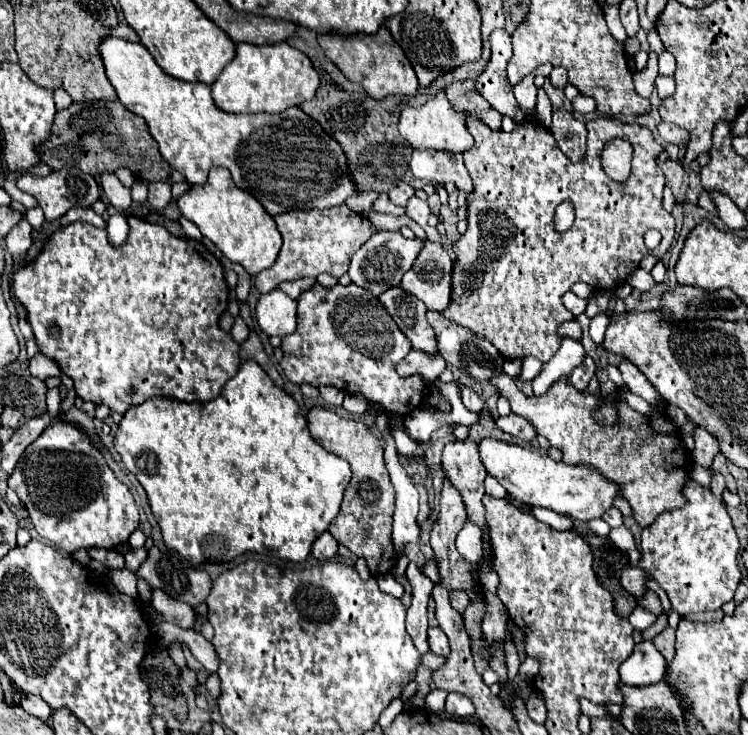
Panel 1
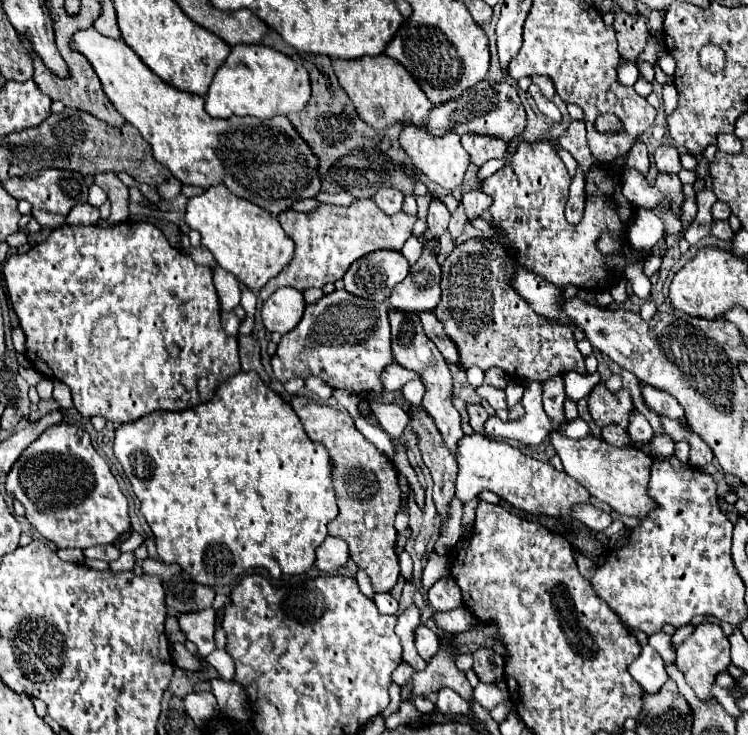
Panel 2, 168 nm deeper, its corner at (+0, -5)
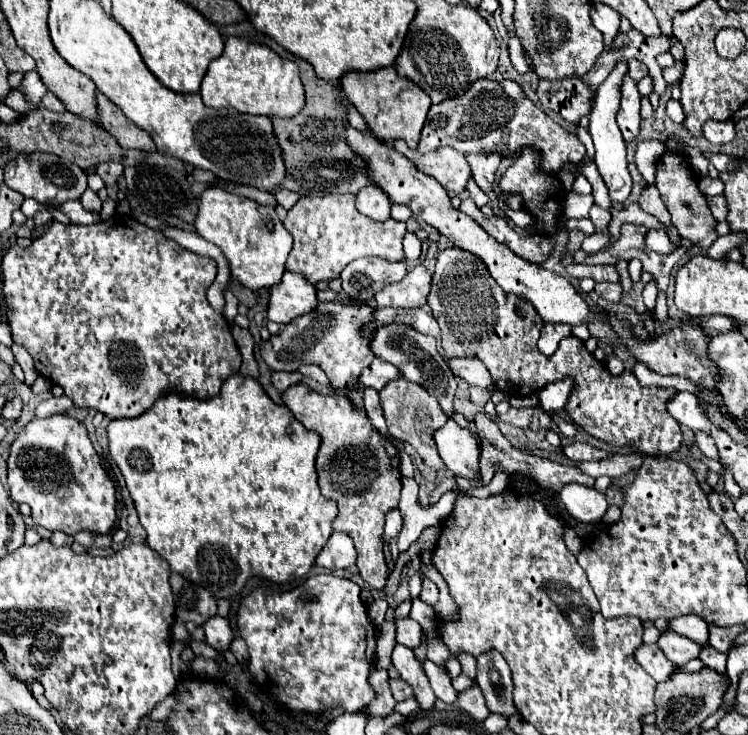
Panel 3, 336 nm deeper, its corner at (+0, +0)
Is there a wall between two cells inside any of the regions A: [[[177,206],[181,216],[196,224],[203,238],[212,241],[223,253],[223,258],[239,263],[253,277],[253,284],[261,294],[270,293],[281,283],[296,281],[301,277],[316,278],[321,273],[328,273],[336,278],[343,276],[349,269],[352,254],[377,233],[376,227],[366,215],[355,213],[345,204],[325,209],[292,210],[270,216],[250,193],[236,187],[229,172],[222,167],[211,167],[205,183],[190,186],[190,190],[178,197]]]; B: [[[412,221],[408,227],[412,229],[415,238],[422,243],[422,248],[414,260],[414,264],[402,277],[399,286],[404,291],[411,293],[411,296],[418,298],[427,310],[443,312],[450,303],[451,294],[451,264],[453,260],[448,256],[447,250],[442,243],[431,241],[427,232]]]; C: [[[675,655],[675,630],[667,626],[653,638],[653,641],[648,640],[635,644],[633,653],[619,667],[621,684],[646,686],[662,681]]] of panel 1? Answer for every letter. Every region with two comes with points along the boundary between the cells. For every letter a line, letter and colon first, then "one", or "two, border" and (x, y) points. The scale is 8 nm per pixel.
A: two, border (274, 216), (273, 219), (282, 241), (279, 252), (275, 260), (253, 278)
B: one
C: two, border (653, 641), (655, 648), (665, 658), (665, 663), (668, 666)

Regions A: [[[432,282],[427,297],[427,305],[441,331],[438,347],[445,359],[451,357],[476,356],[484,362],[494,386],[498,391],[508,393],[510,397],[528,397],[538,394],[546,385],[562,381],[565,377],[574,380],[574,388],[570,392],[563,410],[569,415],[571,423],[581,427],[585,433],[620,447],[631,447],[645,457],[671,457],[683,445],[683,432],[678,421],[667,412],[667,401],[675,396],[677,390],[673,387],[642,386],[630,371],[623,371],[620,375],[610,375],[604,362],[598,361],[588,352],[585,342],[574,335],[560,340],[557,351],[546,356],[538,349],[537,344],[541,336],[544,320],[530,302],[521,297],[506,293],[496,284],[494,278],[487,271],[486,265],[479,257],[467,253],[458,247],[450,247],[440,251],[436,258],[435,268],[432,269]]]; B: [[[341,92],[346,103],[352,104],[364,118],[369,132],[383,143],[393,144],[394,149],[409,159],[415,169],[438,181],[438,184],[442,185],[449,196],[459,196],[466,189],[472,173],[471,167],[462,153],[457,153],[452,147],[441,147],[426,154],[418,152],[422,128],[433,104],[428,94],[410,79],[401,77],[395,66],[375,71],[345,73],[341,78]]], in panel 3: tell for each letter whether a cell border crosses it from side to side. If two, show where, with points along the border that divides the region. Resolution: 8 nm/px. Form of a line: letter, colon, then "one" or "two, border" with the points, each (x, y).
A: one
B: two, border (393, 144), (400, 138), (411, 149), (416, 150)

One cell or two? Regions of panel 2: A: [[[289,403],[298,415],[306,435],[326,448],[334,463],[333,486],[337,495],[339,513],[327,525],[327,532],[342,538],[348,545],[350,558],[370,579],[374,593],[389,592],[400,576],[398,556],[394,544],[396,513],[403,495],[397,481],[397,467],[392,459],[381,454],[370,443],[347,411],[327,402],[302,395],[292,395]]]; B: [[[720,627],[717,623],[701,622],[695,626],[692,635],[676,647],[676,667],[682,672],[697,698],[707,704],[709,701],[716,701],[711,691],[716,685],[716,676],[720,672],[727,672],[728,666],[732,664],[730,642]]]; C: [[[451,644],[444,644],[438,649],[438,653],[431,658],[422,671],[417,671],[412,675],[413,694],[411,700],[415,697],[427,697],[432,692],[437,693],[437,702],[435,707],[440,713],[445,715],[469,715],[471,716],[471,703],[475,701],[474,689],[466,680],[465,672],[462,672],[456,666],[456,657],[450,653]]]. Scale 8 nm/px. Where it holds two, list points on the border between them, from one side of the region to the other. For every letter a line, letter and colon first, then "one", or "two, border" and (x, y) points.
A: one
B: one
C: two, border (437, 693), (442, 687), (450, 687), (470, 703)

